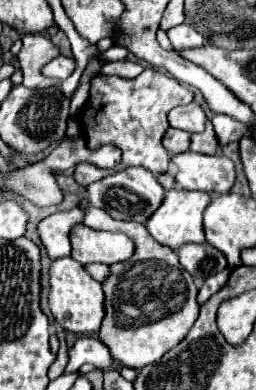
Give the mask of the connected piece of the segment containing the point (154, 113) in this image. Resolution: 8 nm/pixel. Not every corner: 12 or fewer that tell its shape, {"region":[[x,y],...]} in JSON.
{"region":[[158,69],[94,77],[102,111],[86,145],[116,145],[112,169],[79,164],[80,185],[140,165],[166,173],[168,111],[192,91]]}

